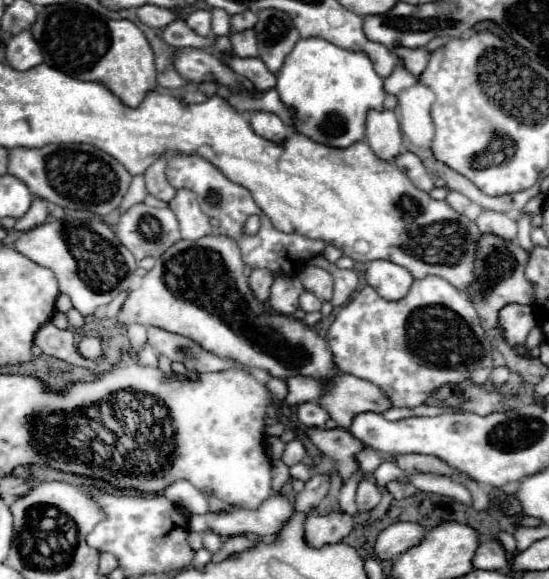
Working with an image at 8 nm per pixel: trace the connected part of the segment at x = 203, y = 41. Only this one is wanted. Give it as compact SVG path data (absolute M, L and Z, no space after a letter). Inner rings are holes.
M176 19L170 25L166 25L162 39L172 47L194 47L194 49L208 49L216 41L216 37L198 37L182 19Z

